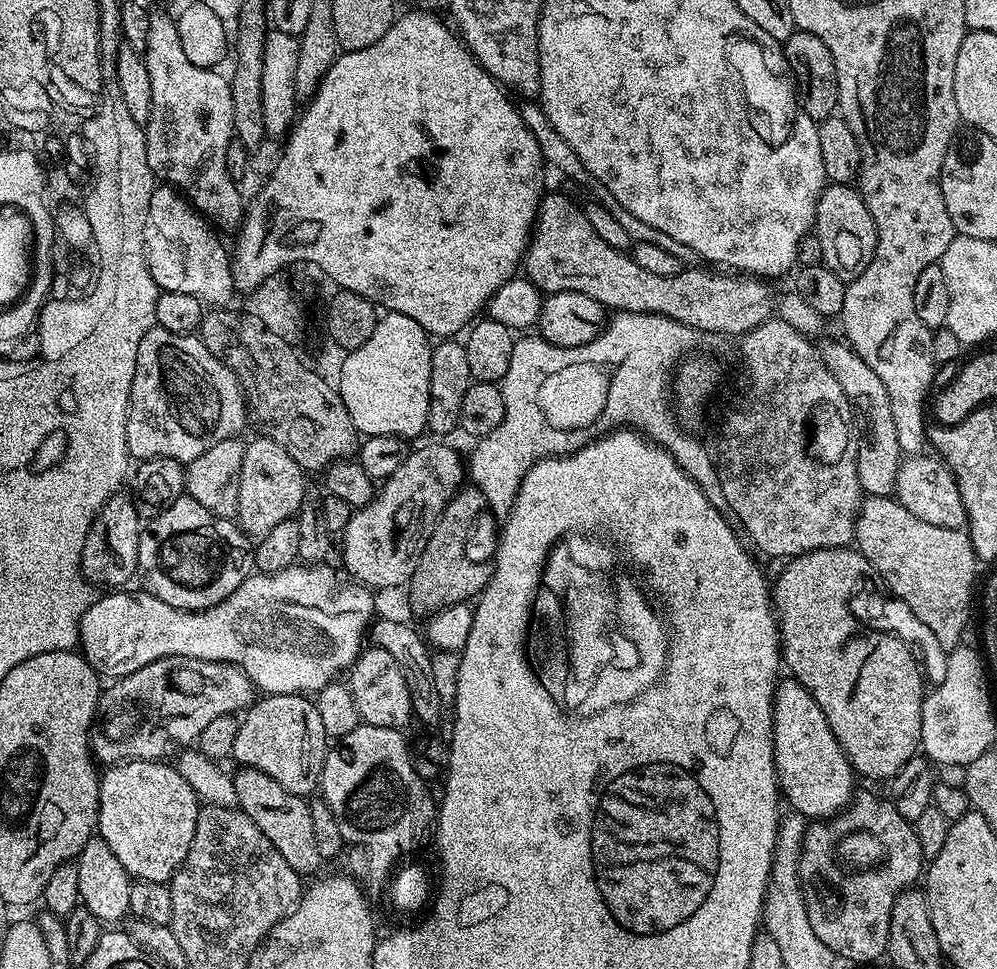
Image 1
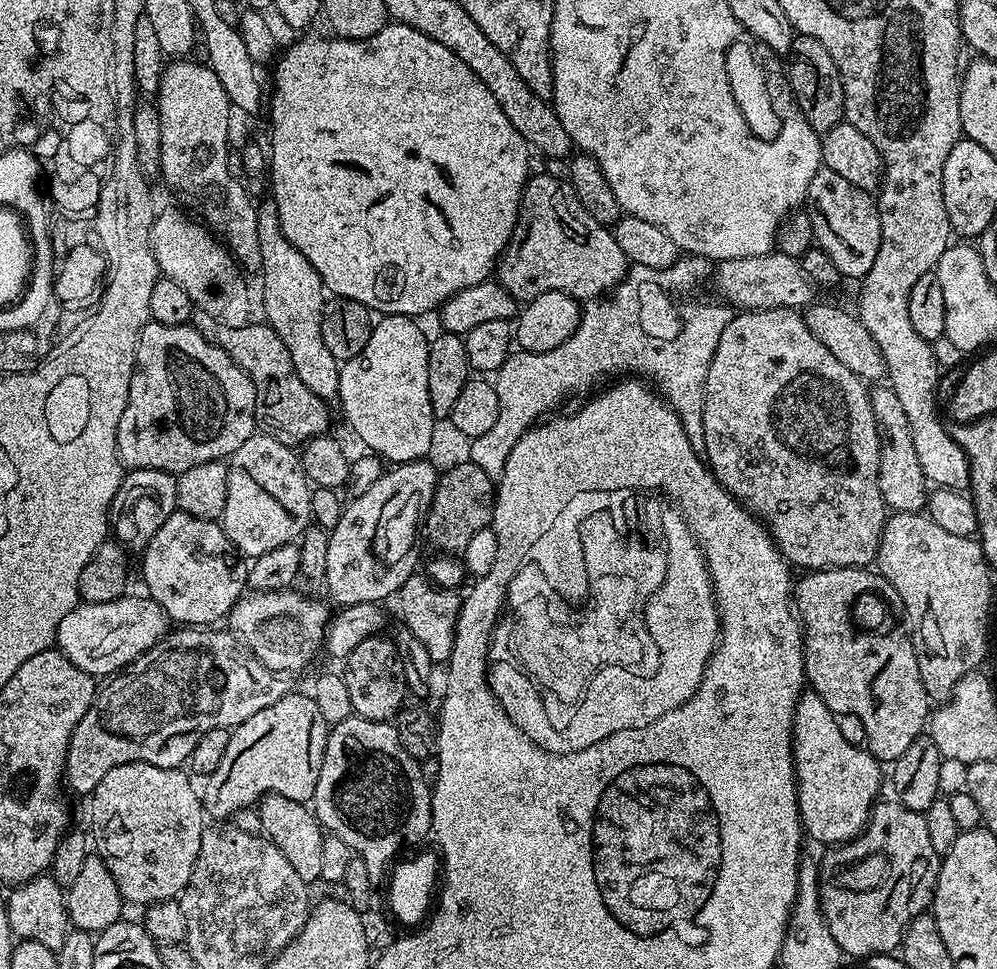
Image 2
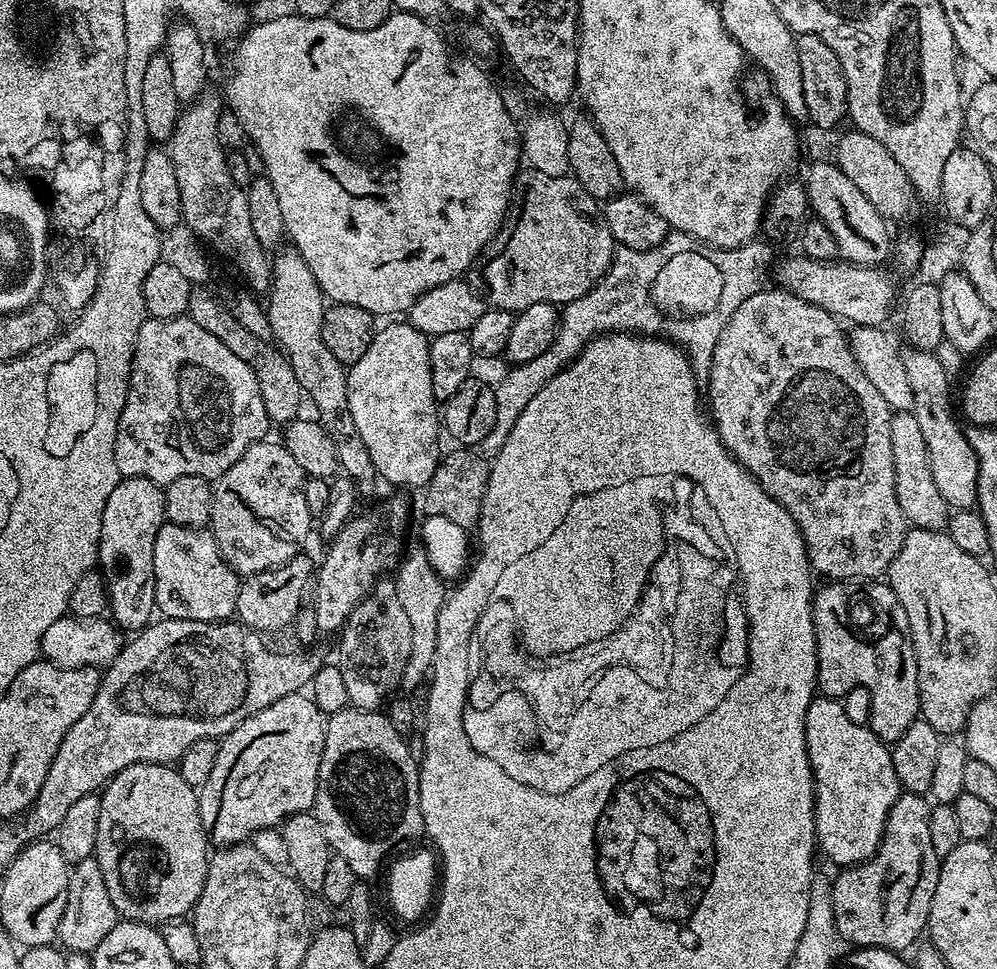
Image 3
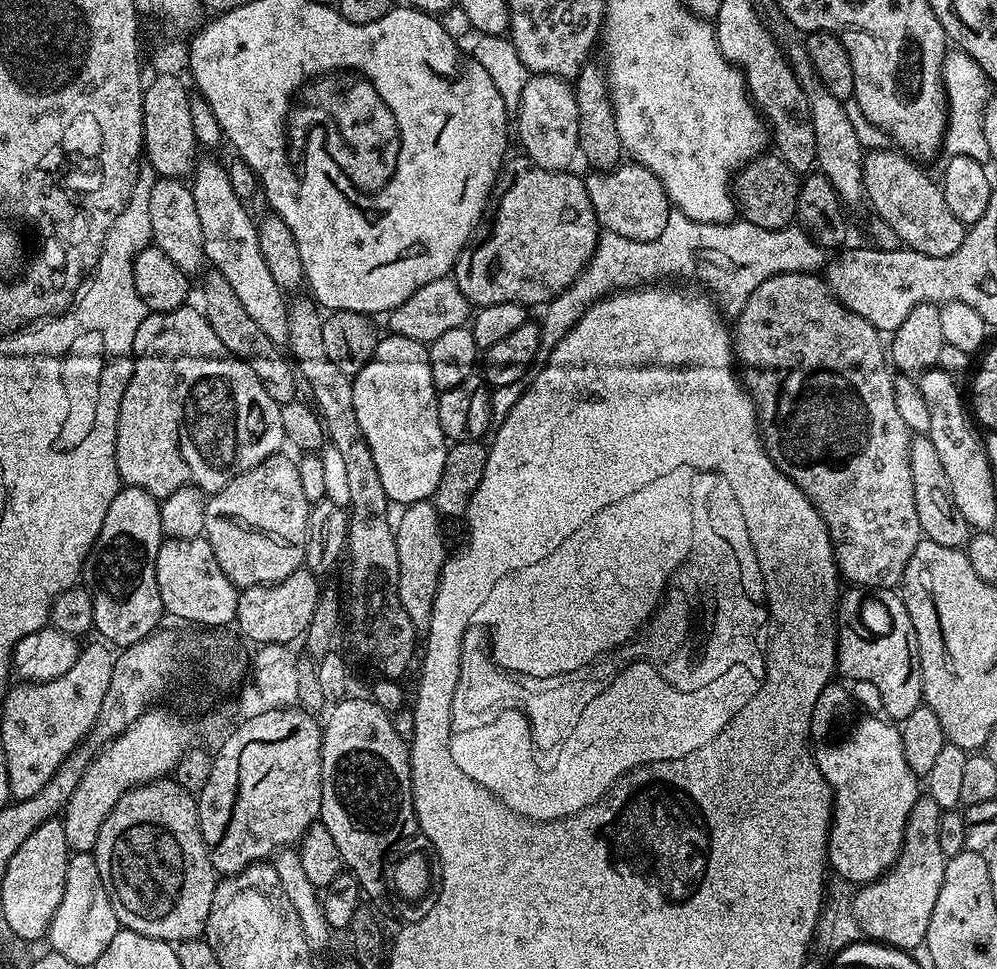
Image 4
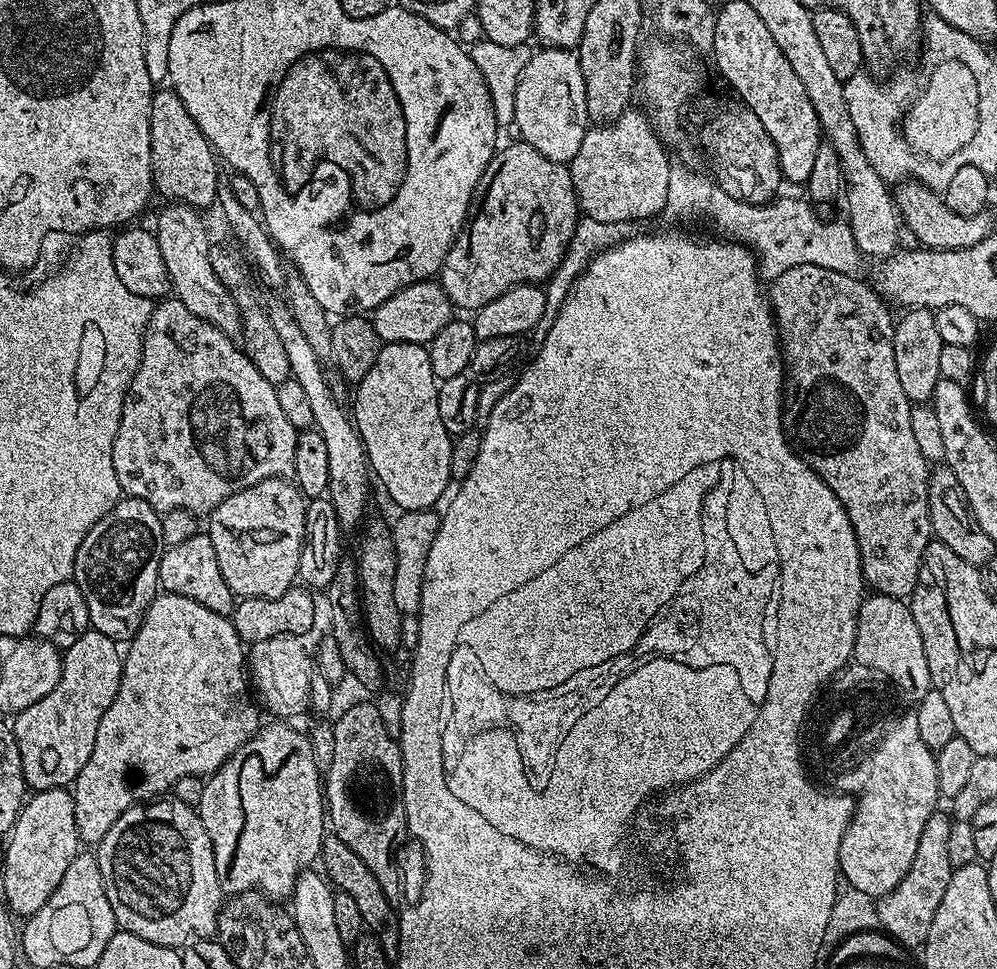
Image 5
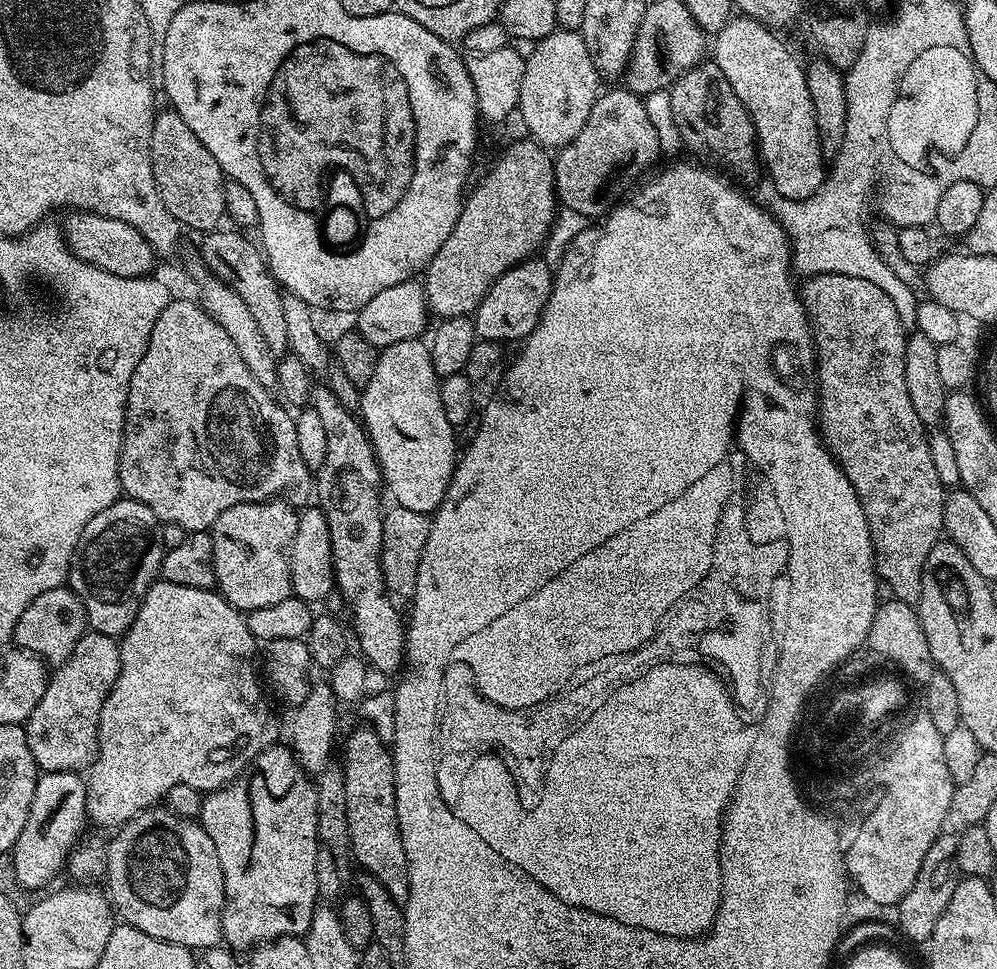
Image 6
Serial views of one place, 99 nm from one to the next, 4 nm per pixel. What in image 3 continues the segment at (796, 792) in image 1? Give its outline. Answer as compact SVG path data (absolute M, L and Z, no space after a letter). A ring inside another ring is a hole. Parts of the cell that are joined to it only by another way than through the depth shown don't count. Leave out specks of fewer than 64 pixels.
M818 694L806 710L806 754L812 767L812 781L816 783L816 801L814 802L814 826L819 851L824 852L839 866L860 864L875 856L882 842L886 818L901 794L898 774L894 774L892 750L889 745L873 734L867 723L859 724L843 708L839 699Z

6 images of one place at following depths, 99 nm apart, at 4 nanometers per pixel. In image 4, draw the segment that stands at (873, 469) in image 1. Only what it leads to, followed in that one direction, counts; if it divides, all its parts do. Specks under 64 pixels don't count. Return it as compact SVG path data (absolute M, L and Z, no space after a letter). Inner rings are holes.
M916 434L910 439L910 478L914 481L914 506L918 509L921 533L938 542L938 546L963 549L968 543L970 529L966 518L958 514L958 506L954 506L954 494L946 479L946 469L942 467L938 449L927 434Z

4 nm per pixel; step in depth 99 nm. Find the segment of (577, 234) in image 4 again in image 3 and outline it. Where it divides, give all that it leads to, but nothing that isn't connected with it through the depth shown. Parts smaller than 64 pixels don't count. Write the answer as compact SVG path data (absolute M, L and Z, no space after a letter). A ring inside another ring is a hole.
M528 166L517 171L512 181L508 215L504 217L504 223L500 225L495 238L480 253L474 272L480 275L479 287L491 307L515 314L526 310L526 306L563 306L574 302L574 298L582 298L582 294L586 294L603 278L612 265L617 247L610 234L610 226L606 226L604 221L601 205L590 194L586 194L586 190L582 190L575 176L567 174L555 177Z

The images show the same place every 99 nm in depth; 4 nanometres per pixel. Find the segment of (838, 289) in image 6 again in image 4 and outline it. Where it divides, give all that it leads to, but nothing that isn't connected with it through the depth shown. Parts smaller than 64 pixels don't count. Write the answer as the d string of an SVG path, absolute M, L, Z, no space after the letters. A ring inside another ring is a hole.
M783 272L766 278L766 282L762 282L762 286L754 290L754 294L750 294L740 315L735 317L732 332L734 356L742 369L743 383L752 393L752 400L756 403L756 420L760 423L760 437L768 456L774 462L774 466L778 466L778 470L782 470L782 474L786 474L786 478L793 480L806 494L806 498L810 498L810 502L826 522L832 539L832 549L836 555L836 566L840 569L841 577L849 585L863 586L865 589L869 588L868 590L895 589L904 581L906 562L910 562L910 554L914 554L914 546L918 546L918 542L922 539L918 509L914 506L914 481L910 478L910 433L906 422L902 422L898 414L898 406L894 402L896 385L894 372L886 355L885 341L883 344L880 340L883 340L882 333L877 328L870 326L866 318L852 312L842 301L837 300L829 292L827 283L819 275L811 272Z

